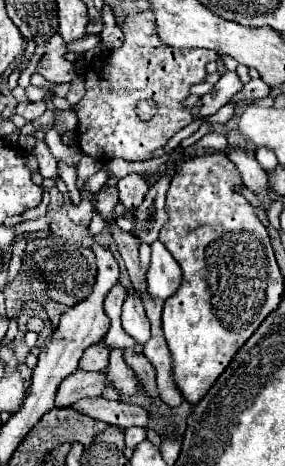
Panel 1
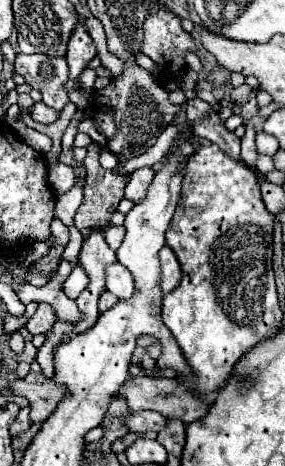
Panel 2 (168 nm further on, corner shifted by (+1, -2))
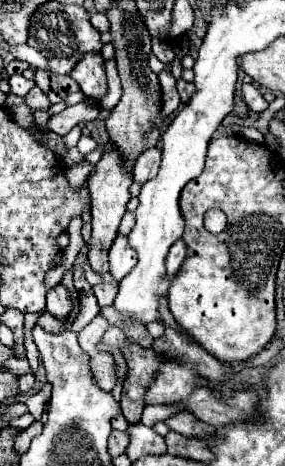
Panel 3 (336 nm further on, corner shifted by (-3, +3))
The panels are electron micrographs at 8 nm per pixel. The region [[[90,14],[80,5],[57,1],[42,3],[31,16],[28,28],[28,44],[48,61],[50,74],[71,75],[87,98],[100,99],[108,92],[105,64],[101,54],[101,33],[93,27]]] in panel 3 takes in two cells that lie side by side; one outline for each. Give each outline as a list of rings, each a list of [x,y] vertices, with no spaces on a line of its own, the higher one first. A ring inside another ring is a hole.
[[[57,1],[42,3],[31,16],[28,28],[28,44],[48,61],[50,74],[69,75],[85,54],[101,54],[101,33],[93,27],[90,14],[80,5]]]
[[[85,54],[70,75],[87,98],[100,102],[108,92],[105,64],[100,54]]]

